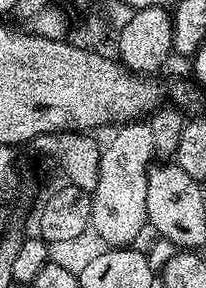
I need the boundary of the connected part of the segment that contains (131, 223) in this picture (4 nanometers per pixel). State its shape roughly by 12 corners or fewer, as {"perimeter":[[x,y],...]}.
{"perimeter":[[147,122],[102,145],[91,228],[131,246],[148,227]]}

